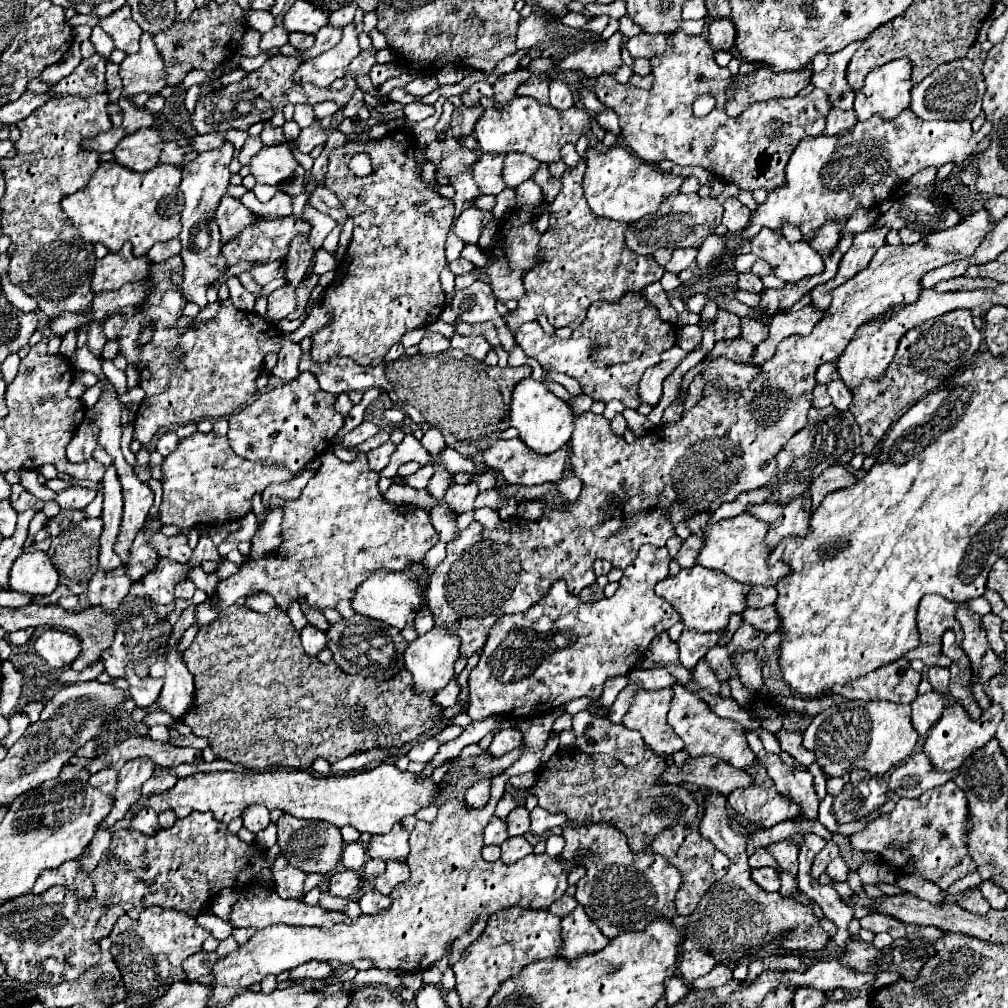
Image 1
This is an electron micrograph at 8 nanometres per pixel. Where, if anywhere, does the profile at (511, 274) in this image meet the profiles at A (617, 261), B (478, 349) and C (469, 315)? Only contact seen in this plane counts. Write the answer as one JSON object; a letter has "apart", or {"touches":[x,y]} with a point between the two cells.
{"A":{"touches":[532,268]},"B":"apart","C":{"touches":[467,286]}}

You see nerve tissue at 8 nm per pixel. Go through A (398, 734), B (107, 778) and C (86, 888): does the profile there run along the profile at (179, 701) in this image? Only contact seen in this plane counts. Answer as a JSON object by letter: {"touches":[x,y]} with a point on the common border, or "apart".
{"A":{"touches":[194,685]},"B":"apart","C":"apart"}

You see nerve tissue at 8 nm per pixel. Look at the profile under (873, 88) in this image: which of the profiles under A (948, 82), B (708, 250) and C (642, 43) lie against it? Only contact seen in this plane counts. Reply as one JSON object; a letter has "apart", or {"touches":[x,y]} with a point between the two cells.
{"A":{"touches":[909,96]},"B":{"touches":[882,119]},"C":"apart"}

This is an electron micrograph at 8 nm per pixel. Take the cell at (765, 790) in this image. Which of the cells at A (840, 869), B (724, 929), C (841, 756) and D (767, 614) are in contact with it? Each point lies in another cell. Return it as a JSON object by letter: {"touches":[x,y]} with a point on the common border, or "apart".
{"A":"apart","B":{"touches":[728,806]},"C":"apart","D":"apart"}

